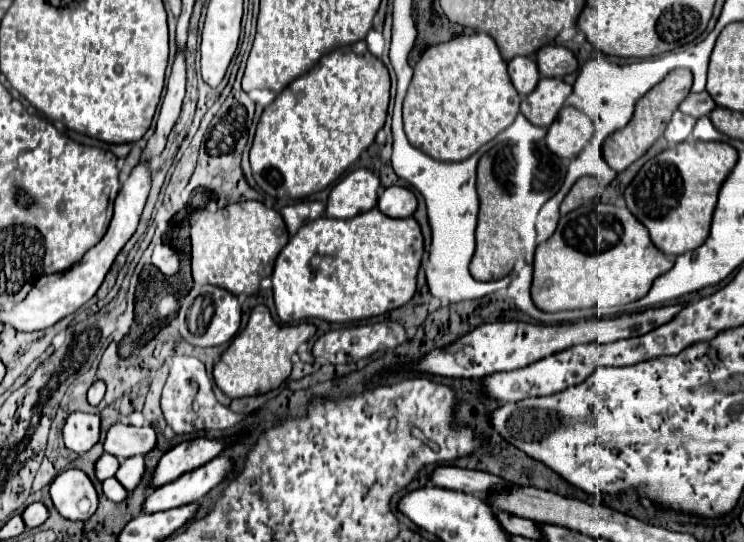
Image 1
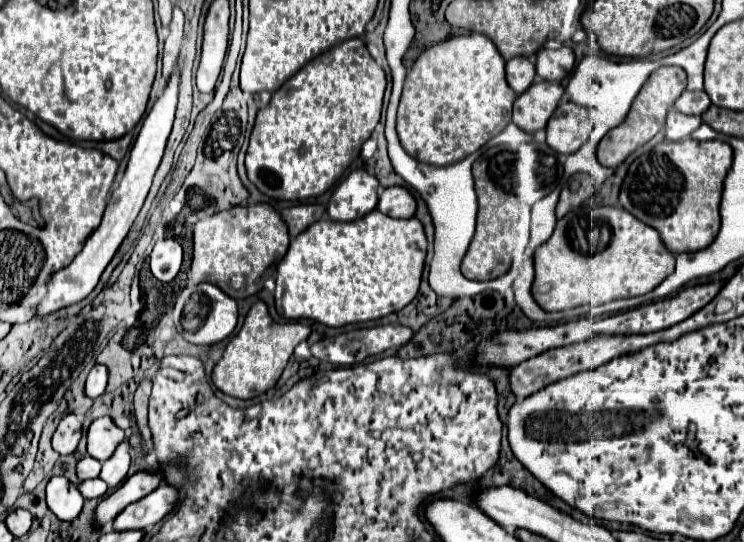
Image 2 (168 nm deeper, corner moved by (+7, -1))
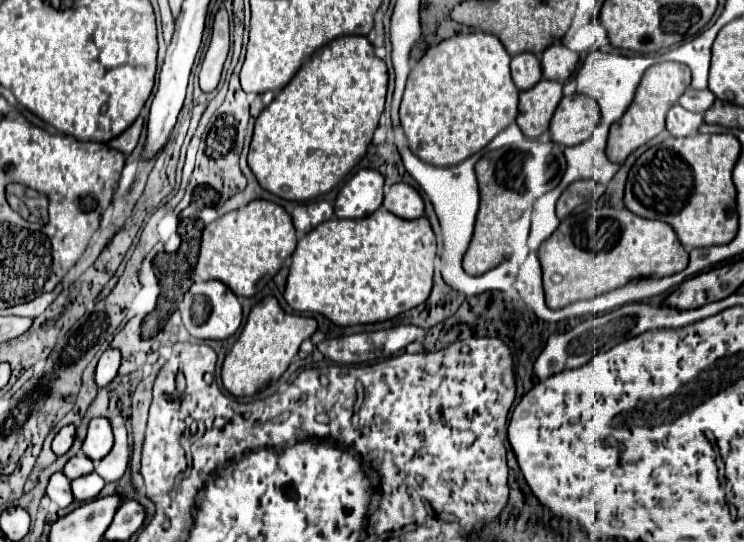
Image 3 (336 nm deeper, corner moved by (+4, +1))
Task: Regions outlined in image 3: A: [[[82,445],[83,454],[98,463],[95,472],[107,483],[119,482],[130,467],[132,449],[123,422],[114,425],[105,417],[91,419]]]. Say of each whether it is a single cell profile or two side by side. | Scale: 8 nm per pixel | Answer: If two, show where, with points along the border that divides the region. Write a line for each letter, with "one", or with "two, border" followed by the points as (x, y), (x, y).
A: two, border (113, 424), (113, 444), (110, 450), (97, 462)

